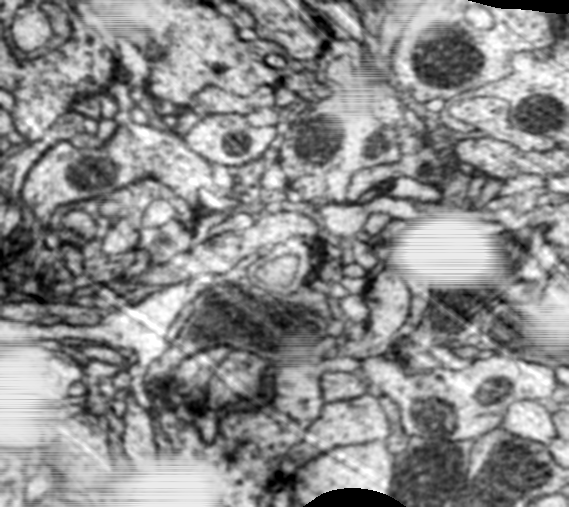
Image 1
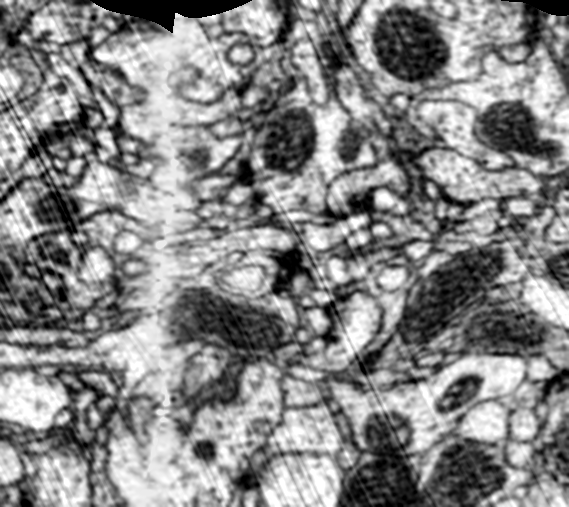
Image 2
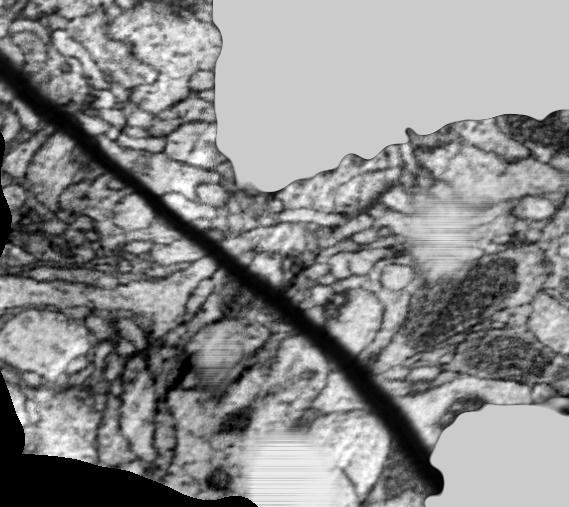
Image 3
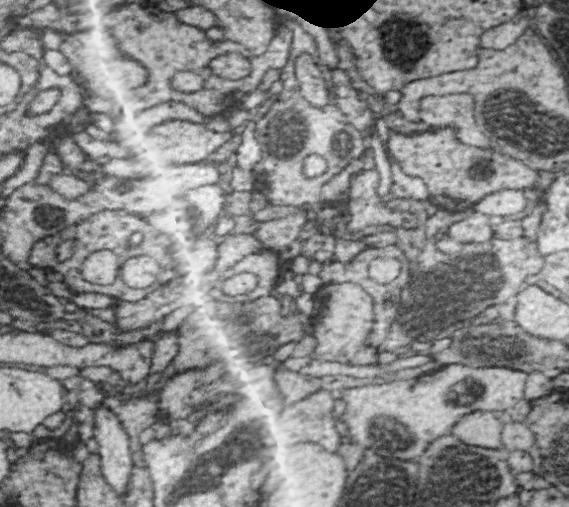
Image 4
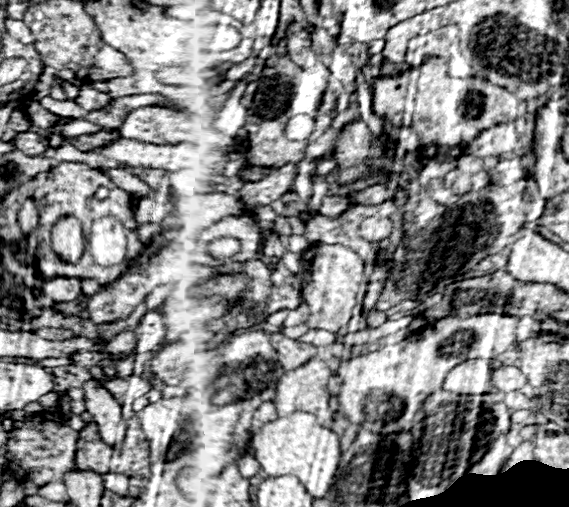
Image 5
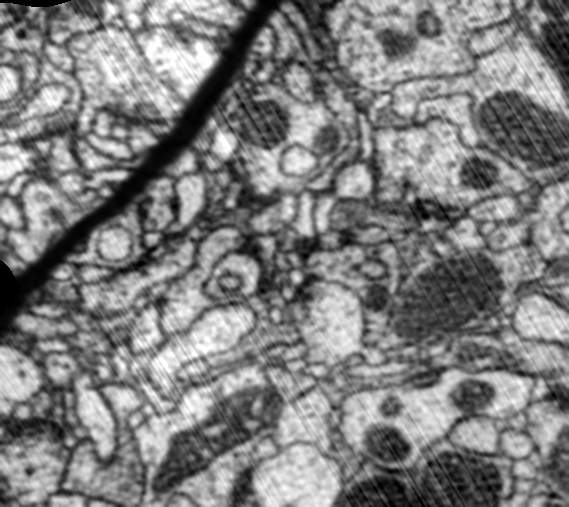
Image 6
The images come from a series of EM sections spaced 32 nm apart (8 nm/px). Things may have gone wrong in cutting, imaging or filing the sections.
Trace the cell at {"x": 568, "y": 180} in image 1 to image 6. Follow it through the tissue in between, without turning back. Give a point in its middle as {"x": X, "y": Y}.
{"x": 498, "y": 209}

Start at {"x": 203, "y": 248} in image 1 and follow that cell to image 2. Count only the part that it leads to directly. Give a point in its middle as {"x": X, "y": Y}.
{"x": 184, "y": 261}

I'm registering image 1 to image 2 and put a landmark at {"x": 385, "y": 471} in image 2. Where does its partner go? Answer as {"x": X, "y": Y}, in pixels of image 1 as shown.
{"x": 436, "y": 456}

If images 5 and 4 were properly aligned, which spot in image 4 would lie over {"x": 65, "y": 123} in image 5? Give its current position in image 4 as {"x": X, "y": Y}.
{"x": 100, "y": 164}

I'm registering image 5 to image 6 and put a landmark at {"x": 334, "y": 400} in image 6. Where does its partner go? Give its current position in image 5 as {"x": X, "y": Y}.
{"x": 334, "y": 369}

